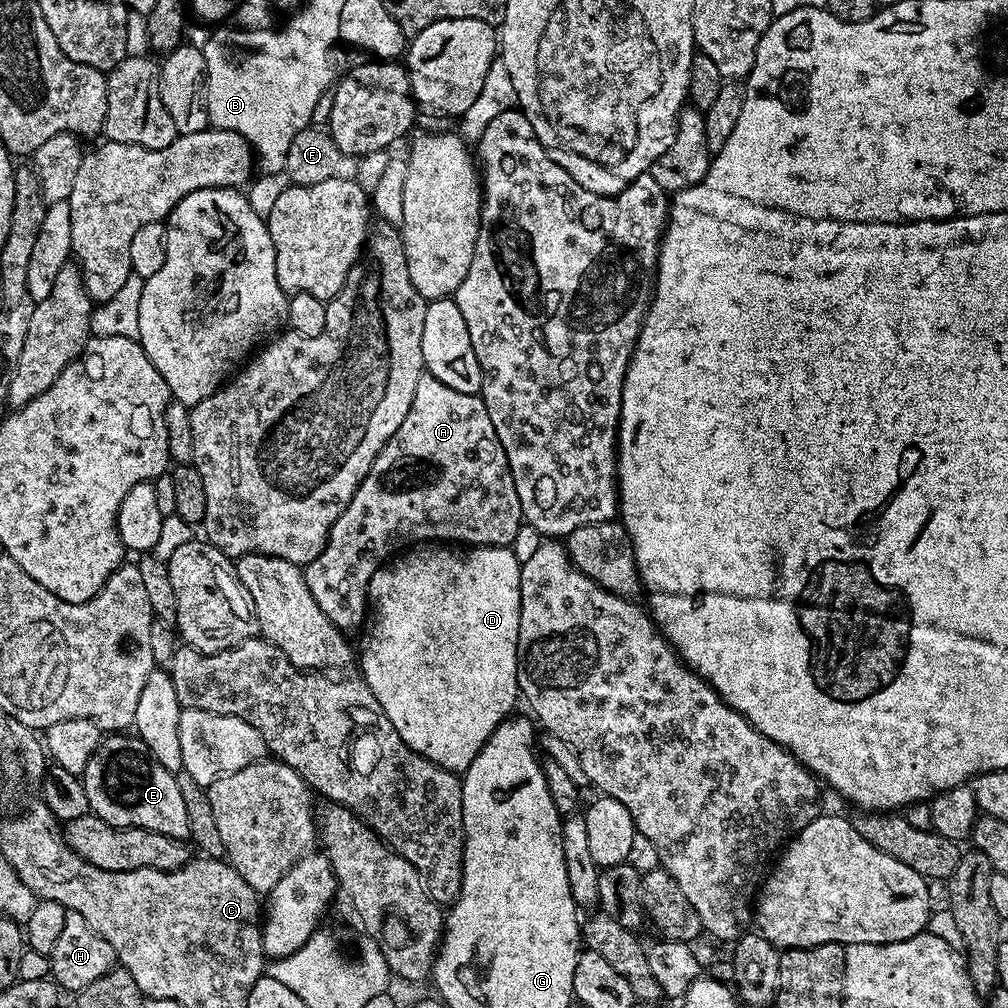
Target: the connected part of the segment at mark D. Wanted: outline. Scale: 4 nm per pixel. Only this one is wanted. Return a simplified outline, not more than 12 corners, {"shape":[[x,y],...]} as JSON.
{"shape":[[511,547],[370,578],[359,675],[463,774],[520,683]]}

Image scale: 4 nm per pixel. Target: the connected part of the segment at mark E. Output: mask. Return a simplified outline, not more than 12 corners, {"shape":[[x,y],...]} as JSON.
{"shape":[[136,734],[101,739],[82,779],[110,826],[189,839],[176,773]]}

